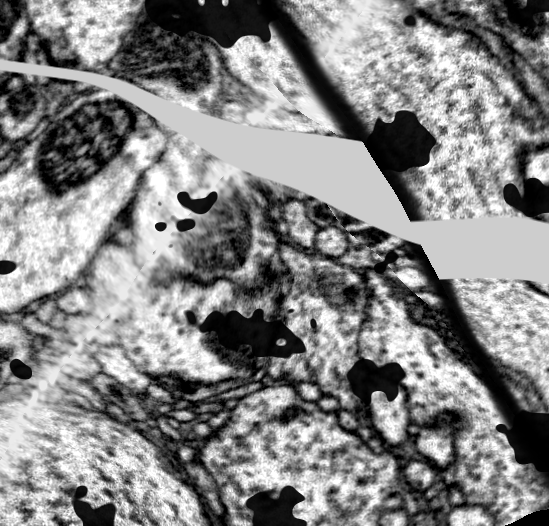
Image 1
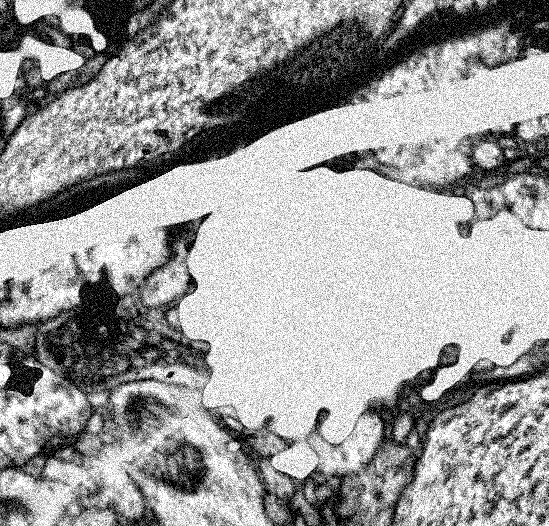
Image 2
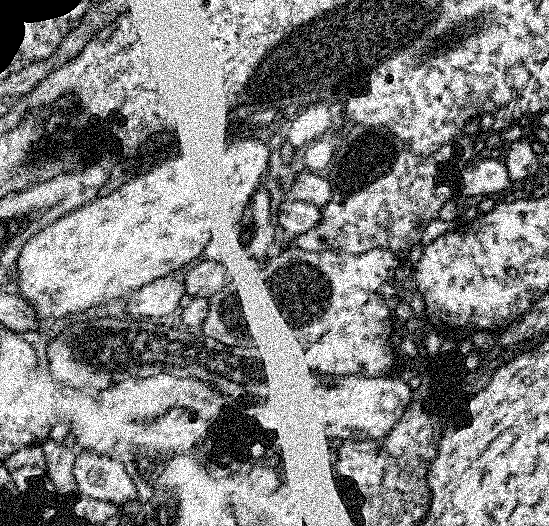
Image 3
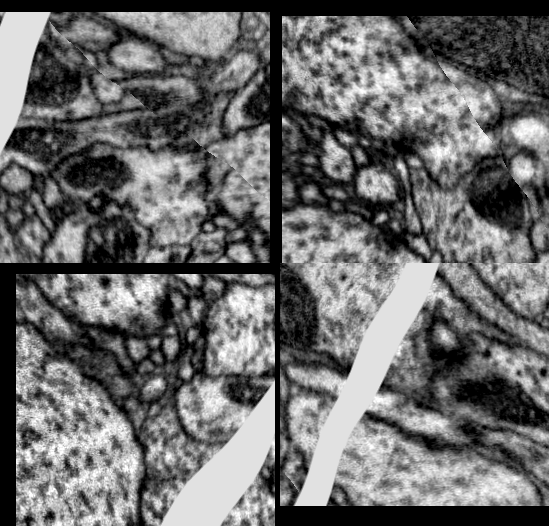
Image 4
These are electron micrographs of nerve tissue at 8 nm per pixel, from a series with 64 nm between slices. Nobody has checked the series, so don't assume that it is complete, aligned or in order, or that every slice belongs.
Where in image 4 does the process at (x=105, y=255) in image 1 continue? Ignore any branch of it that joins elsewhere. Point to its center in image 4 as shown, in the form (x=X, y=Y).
(x=17, y=180)

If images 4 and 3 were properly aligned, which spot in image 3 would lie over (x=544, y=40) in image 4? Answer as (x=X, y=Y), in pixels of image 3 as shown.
(x=316, y=35)

